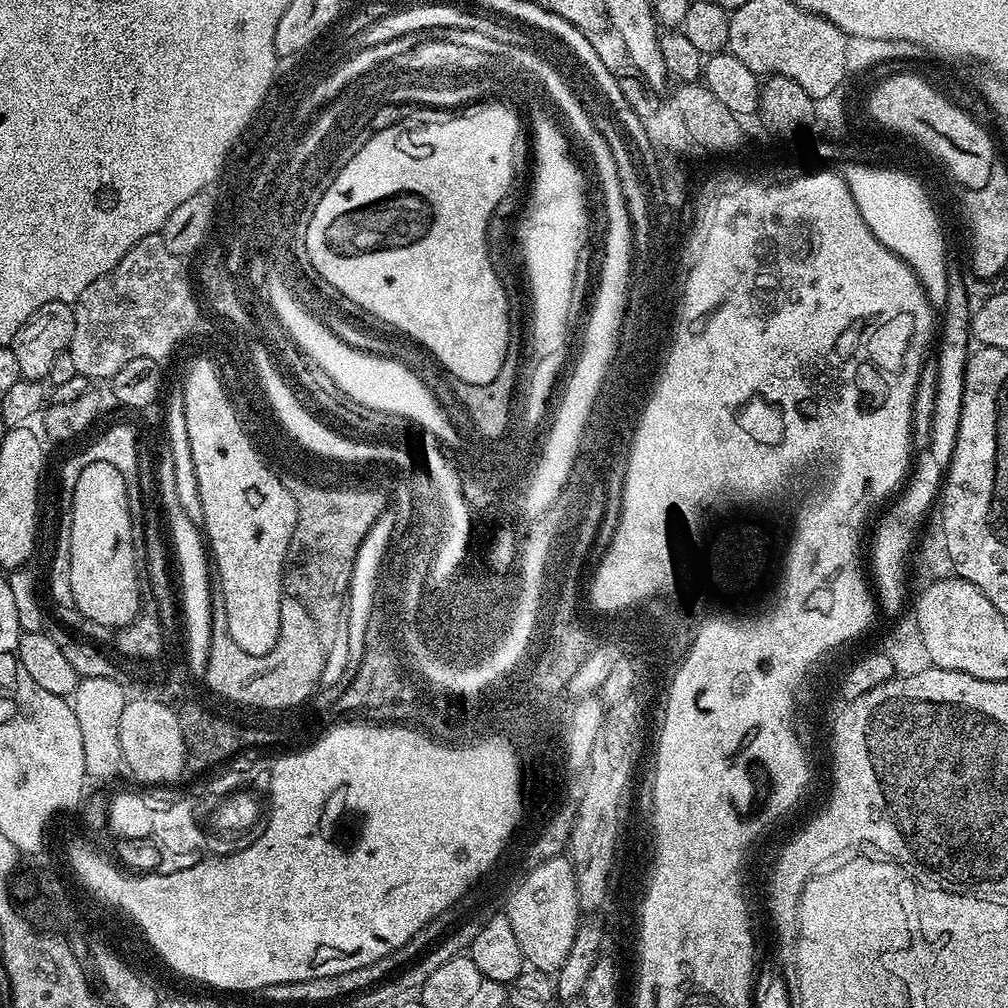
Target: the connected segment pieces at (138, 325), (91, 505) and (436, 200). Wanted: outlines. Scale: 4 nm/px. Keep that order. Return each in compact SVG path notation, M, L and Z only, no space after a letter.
M163 235L142 238L98 282L90 282L74 301L74 338L68 347L74 370L89 381L111 381L134 358L167 361L168 349L192 325L193 304L189 295L188 269L183 259L166 250Z
M110 462L89 464L73 488L70 513L70 581L75 608L102 626L124 628L140 612L142 572L136 569L138 540L130 522L122 474Z
M488 102L484 105L486 106L481 112L468 112L465 116L454 116L458 114L452 114L449 115L452 116L449 120L432 120L429 124L412 125L408 125L406 122L400 122L395 128L384 132L384 136L376 136L376 140L372 140L372 144L368 144L368 148L364 148L364 152L360 152L360 156L356 156L356 160L352 160L352 164L348 164L348 172L344 172L344 176L340 176L340 180L336 180L336 185L332 187L332 196L328 196L328 200L326 201L330 215L327 220L320 220L316 223L317 232L312 232L308 236L308 244L306 246L306 250L312 253L312 265L318 269L321 277L329 280L330 286L334 290L338 290L343 296L350 298L350 302L357 304L363 312L374 314L380 319L381 325L388 327L389 324L390 327L397 328L400 332L405 332L410 339L417 340L421 344L419 347L427 355L431 356L449 377L455 378L456 380L465 380L471 384L494 382L494 374L498 374L498 370L502 370L502 362L510 350L510 344L508 344L508 292L504 289L504 284L500 281L500 276L496 273L495 266L492 265L491 254L488 253L488 223L491 222L492 215L496 212L496 207L503 202L504 195L507 194L508 187L512 184L512 175L516 172L516 139L520 136L520 120L511 112L513 111L511 107L502 106L506 108L499 108L501 105L496 102Z

